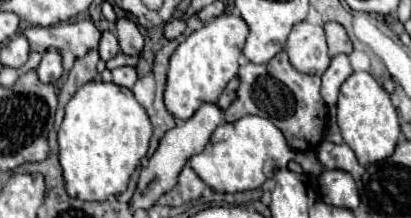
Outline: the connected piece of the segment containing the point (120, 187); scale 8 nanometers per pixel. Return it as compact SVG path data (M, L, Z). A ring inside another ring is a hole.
M104 81L84 83L76 91L76 95L68 101L64 121L58 129L60 165L64 171L66 193L82 201L106 201L110 195L124 193L128 187L130 175L138 167L140 159L148 153L150 137L152 137L150 119L130 89L118 87L114 83L104 83Z

